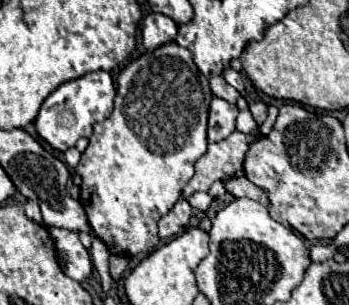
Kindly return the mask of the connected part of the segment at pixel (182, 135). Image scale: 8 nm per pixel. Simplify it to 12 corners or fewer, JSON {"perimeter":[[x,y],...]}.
{"perimeter":[[167,43],[117,77],[75,173],[117,255],[207,151],[207,77]]}

